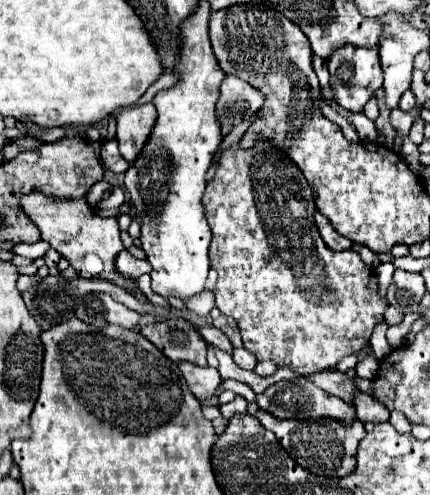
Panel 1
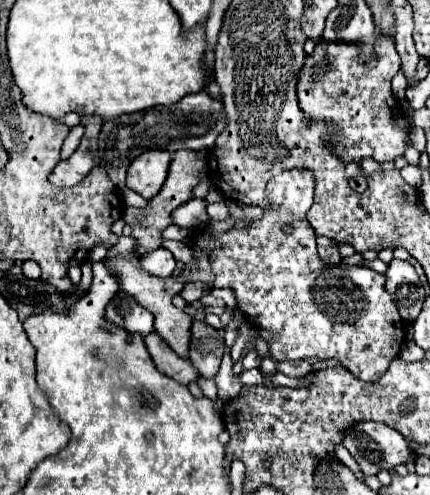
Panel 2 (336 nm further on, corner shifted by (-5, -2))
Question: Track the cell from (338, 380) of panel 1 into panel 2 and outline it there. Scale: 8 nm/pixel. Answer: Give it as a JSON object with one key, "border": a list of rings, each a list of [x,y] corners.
{"border":[[[281,361],[277,363],[277,371],[289,377],[305,377],[313,371],[313,365],[309,361]]]}

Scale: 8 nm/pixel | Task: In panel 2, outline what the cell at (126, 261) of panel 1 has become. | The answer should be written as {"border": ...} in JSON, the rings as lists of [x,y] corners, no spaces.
{"border":[[[159,247],[151,253],[145,253],[145,257],[141,257],[139,263],[147,273],[151,273],[155,277],[161,277],[161,279],[169,277],[175,269],[175,259],[173,259],[171,251],[163,249],[163,247]]]}

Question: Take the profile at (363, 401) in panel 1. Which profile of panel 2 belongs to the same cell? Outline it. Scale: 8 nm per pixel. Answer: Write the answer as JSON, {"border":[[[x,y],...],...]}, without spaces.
{"border":[[[249,369],[249,371],[243,371],[241,375],[241,383],[243,385],[263,385],[263,387],[273,387],[273,383],[261,375],[259,369]]]}

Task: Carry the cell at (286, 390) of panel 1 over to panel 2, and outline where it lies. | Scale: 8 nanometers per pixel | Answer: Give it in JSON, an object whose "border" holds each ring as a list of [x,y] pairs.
{"border":[[[363,421],[349,427],[343,433],[343,445],[359,463],[363,475],[377,475],[379,469],[407,463],[413,455],[399,431],[377,421]]]}

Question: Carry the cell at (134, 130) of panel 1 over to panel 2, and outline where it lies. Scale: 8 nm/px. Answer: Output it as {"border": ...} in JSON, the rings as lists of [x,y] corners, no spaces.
{"border":[[[163,149],[143,151],[137,159],[133,159],[133,163],[127,169],[127,187],[145,199],[153,199],[167,179],[169,163],[171,163],[169,151]]]}

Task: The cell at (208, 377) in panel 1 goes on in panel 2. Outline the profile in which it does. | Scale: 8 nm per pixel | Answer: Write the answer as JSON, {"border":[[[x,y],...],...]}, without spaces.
{"border":[[[157,333],[147,335],[145,337],[145,345],[147,345],[147,349],[149,349],[151,357],[153,357],[155,367],[161,373],[165,373],[167,377],[175,379],[181,385],[189,385],[191,381],[199,379],[197,367],[193,367],[189,359],[177,355],[169,345],[165,345],[163,339]]]}

